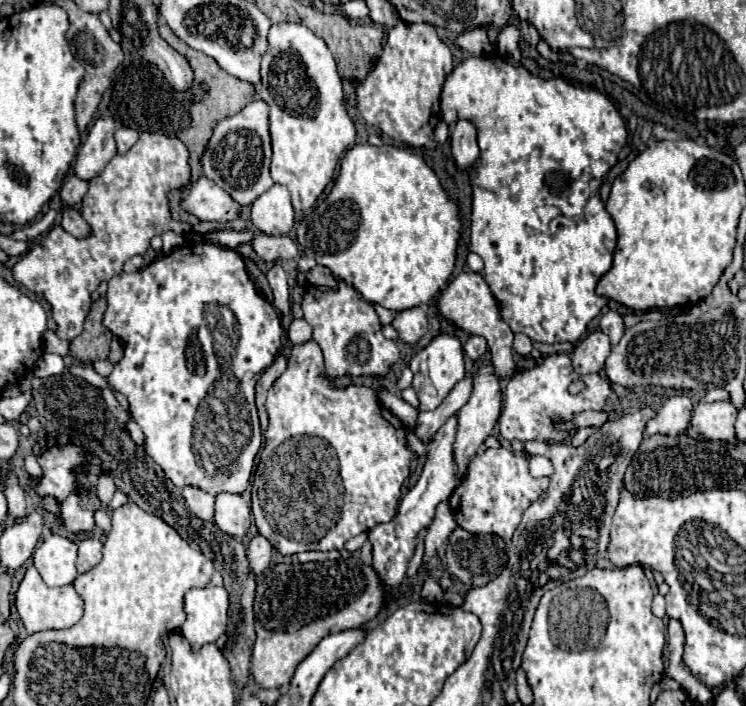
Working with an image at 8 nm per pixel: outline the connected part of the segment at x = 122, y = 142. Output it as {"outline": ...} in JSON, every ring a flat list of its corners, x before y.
{"outline":[[119,128,115,132,115,142,117,142,117,154,127,154,135,142,139,140,139,134,131,128]]}

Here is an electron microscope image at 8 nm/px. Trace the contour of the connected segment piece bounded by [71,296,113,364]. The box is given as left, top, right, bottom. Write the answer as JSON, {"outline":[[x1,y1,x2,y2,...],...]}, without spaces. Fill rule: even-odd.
{"outline":[[101,296,97,302,91,304,91,310,85,318,83,332,71,340,71,354,85,364,91,360,107,358,109,354,109,344,113,334,103,326,105,308,107,308,107,302]]}

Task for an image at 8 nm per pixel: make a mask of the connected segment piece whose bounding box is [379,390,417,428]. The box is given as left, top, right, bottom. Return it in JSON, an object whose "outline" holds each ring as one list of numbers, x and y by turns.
{"outline":[[381,390,381,392,379,392,379,400,381,400,381,404,383,404,387,410,391,410,403,424,407,424,407,426,411,426,411,428,415,426,417,410,411,408,407,402,403,402,399,396,395,396,395,394,387,392,387,390]]}

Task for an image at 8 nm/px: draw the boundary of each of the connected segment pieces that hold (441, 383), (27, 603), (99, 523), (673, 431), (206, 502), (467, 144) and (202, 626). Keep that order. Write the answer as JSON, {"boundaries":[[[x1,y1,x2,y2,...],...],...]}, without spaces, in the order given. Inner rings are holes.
{"boundaries":[[[439,334,429,342,429,346,425,346,421,352,417,352,411,358,409,368,415,374,413,388,421,402,419,410,435,410,447,398,447,394,453,390,453,386,465,378,463,346,461,346,459,338,449,336,449,334]],[[35,566,27,568,25,578,19,584,19,590,15,596,15,606,17,606,17,612,29,634,35,634,41,630,51,630,51,628,55,628,55,630,69,628,73,624,77,624,83,614,83,600,77,594,77,590,73,588,73,584,61,586,61,588,51,588,43,582,43,578]],[[95,510,93,516,95,516,95,526,101,528,107,534,111,530,111,518,109,518,109,514,105,510]],[[677,394,673,398,669,398,663,406,661,406,661,414,657,412,657,416,653,420,647,422,647,434,667,434,667,436,677,436,681,434,689,422,691,422,691,408,693,408,693,400,685,394]],[[183,488,183,496,187,500,187,506,191,508,191,512,205,520,205,522,213,522,213,514,215,514,215,496,199,490,199,488]],[[457,120,451,132,451,152,459,168,469,168,479,158,477,128,471,120]],[[205,586,191,588,185,594,187,620,181,626,181,634,199,648,203,644,215,642,227,628,229,592,225,586]]]}

